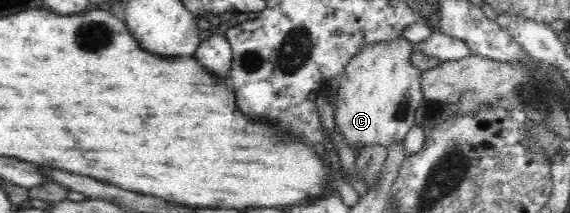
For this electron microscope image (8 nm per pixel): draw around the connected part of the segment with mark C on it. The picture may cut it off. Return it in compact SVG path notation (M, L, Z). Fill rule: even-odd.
M403 35L395 37L392 41L381 41L363 46L345 67L340 78L335 106L335 123L340 134L354 150L355 155L359 148L365 146L385 146L399 144L406 138L406 134L414 126L416 109L422 106L422 70L411 63L411 54L414 53L413 43Z

